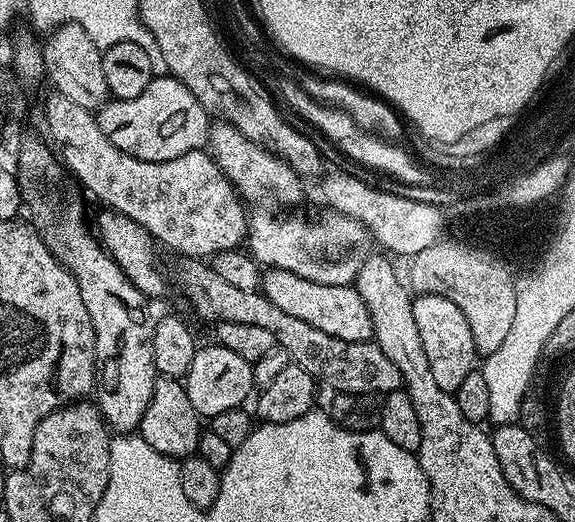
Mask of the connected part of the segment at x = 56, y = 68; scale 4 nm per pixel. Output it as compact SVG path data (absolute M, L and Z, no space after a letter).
M63 24L54 29L46 40L47 48L45 46L42 49L43 66L46 79L51 79L51 84L55 87L52 89L58 95L69 98L69 102L77 102L77 106L85 106L92 110L98 110L108 103L103 52L96 48L89 34L85 34L85 30L79 24Z

